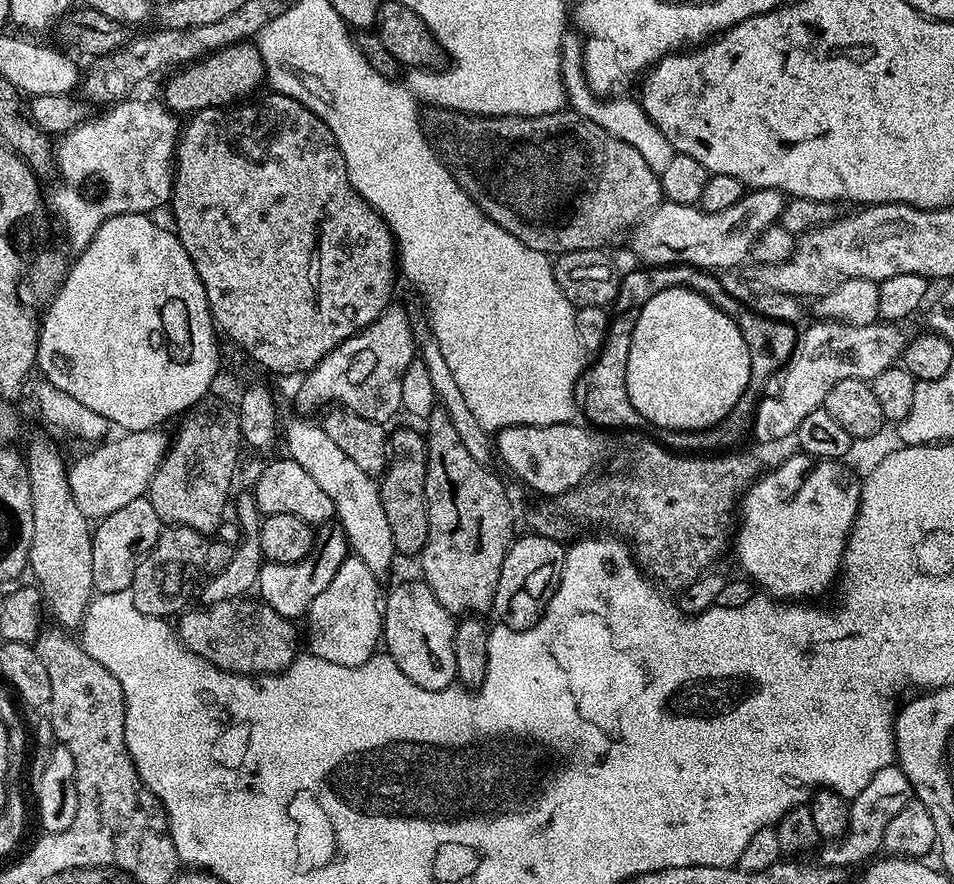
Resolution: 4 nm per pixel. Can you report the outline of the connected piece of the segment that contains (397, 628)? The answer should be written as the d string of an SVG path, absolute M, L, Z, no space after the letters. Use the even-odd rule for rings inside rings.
M423 579L408 580L392 593L387 593L384 605L382 644L392 661L424 692L437 692L457 683L454 662L454 634L457 621L452 613L434 598L434 590Z

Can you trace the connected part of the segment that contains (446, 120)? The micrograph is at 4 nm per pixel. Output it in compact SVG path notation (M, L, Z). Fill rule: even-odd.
M436 108L429 112L432 113L429 116L427 113L422 124L424 135L428 137L432 147L447 164L458 186L466 190L466 194L482 209L486 218L502 226L502 230L514 234L514 238L530 246L530 250L538 250L545 254L559 254L587 248L607 249L607 244L614 243L624 231L625 235L635 228L662 202L659 175L654 170L650 170L650 166L646 166L646 158L642 158L642 154L638 154L634 146L614 138L614 134L606 134L602 126L594 126L594 122L582 118L571 110L561 110L549 116L465 116L463 112L449 112L447 108Z

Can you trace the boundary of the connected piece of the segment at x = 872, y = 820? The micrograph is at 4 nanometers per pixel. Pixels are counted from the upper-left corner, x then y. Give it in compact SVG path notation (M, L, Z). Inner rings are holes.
M891 764L883 767L877 774L874 774L874 778L870 780L862 793L851 799L848 811L848 829L839 842L826 842L819 847L819 863L823 867L850 868L853 867L852 864L860 862L864 864L873 859L883 847L886 826L890 824L898 811L913 799L913 796L909 779L906 778L899 765Z

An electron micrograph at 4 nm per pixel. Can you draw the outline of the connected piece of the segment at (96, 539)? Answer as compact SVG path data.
M147 495L126 502L122 510L104 517L91 529L93 548L93 589L99 594L118 594L131 589L138 566L154 550L162 525Z

